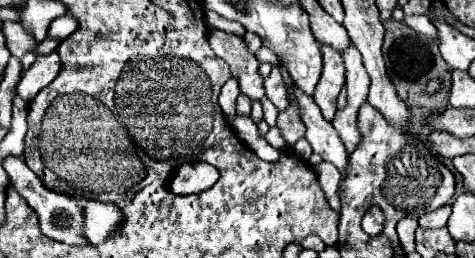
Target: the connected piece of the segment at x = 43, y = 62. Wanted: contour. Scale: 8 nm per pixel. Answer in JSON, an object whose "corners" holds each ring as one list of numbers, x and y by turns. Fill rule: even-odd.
{"corners":[[57,51,48,56,38,56,36,62,26,70,26,74,20,80,18,90,16,90,18,96,30,102,44,86,48,86,56,78,60,70,62,70,62,62]]}

